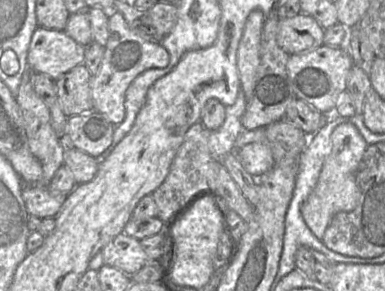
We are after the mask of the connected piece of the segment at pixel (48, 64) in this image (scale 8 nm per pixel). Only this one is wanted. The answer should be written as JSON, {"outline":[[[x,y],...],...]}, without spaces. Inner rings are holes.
{"outline":[[[38,27],[28,49],[28,64],[32,72],[46,74],[56,80],[74,67],[83,64],[85,47],[75,42],[64,31]]]}

